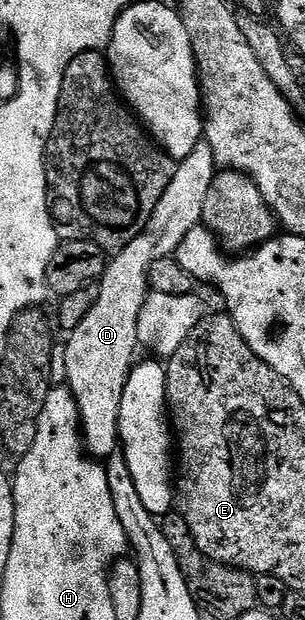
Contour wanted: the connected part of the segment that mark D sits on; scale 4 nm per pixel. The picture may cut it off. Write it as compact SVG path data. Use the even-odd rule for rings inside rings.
M205 140L199 142L197 148L193 148L193 152L189 152L189 156L176 165L173 180L169 188L165 188L161 204L153 208L153 216L143 234L108 261L107 271L97 283L97 304L93 304L85 320L81 320L81 324L77 324L77 328L66 335L67 343L62 347L67 373L65 385L77 400L83 445L92 459L106 460L116 453L119 446L121 396L136 361L139 317L149 299L149 268L153 260L172 257L181 240L185 240L185 236L189 236L189 232L202 223L202 208L216 173L213 148L209 148Z

